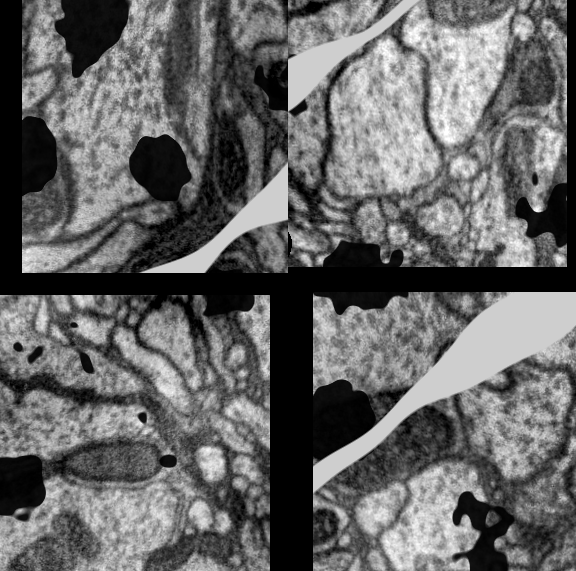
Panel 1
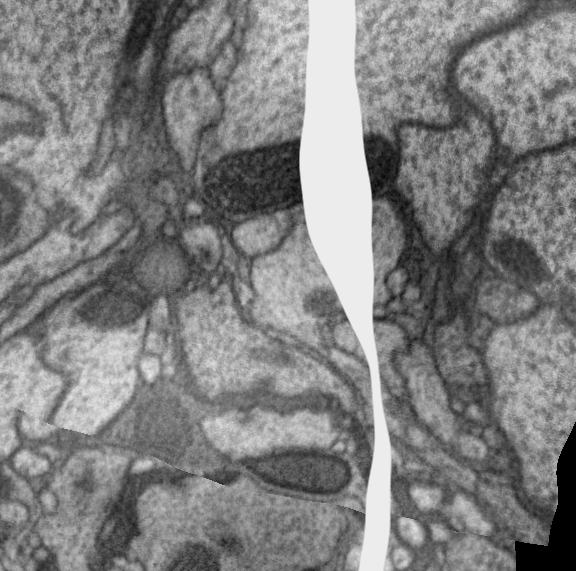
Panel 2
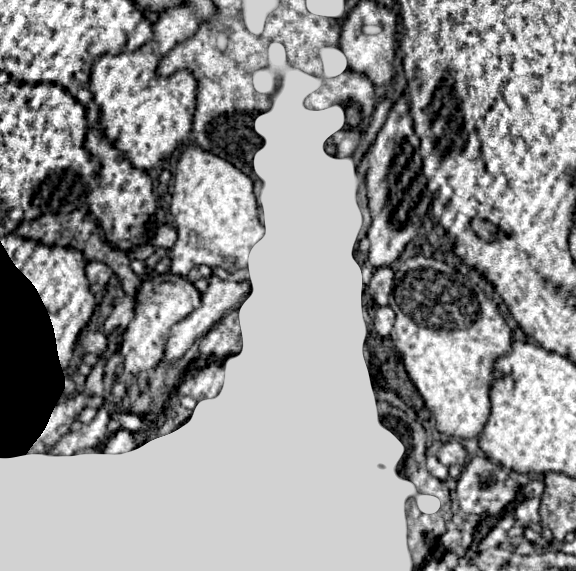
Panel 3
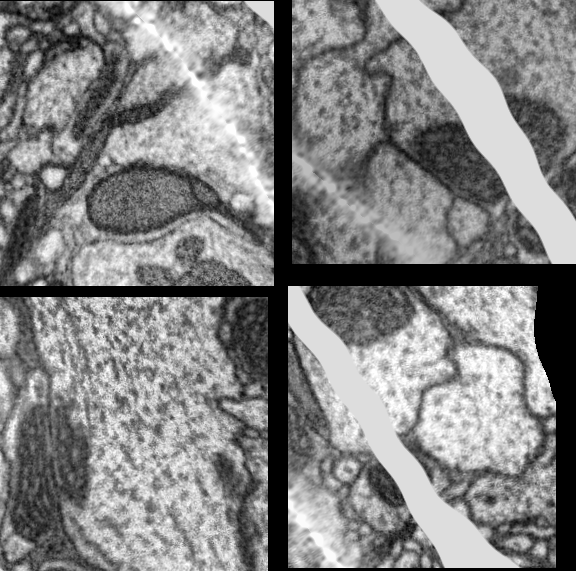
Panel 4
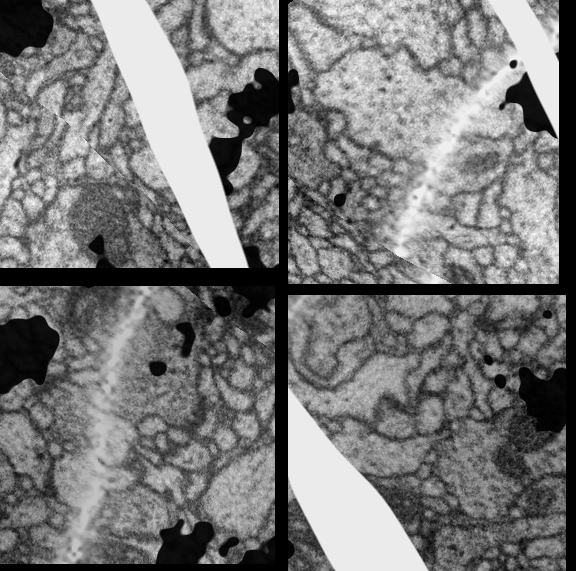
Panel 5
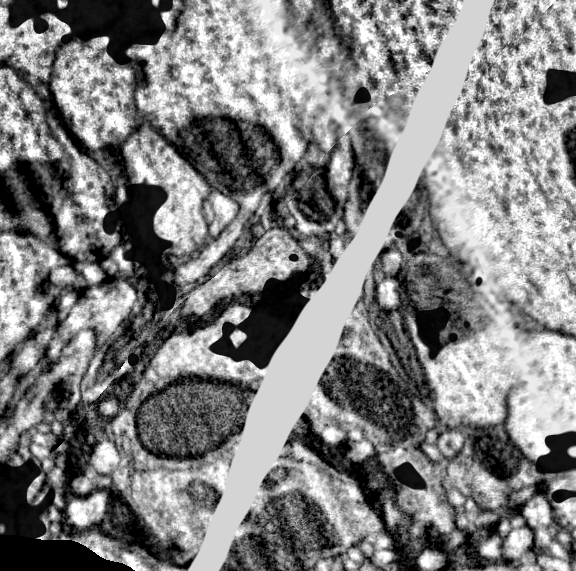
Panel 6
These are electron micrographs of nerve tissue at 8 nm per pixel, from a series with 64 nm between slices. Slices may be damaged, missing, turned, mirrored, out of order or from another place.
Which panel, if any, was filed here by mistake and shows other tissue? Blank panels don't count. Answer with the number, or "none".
5

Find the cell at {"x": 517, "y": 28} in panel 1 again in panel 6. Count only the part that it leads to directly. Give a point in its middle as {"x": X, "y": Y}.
{"x": 388, "y": 294}

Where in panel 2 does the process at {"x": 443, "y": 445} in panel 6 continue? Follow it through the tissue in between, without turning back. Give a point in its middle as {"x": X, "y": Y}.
{"x": 30, "y": 466}

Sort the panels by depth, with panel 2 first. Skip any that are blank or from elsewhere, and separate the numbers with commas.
2, 1, 3, 4, 6

